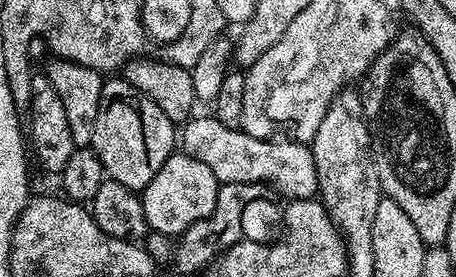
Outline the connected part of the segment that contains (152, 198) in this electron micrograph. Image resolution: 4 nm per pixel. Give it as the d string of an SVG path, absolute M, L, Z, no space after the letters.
M176 150L171 157L153 174L149 186L142 190L143 209L150 231L160 232L166 236L177 238L193 222L201 222L201 218L209 218L213 214L213 206L217 206L217 194L220 182L205 166L205 162L197 162L188 152Z

